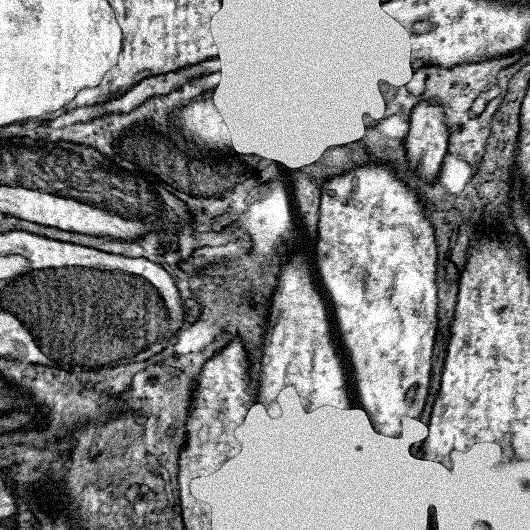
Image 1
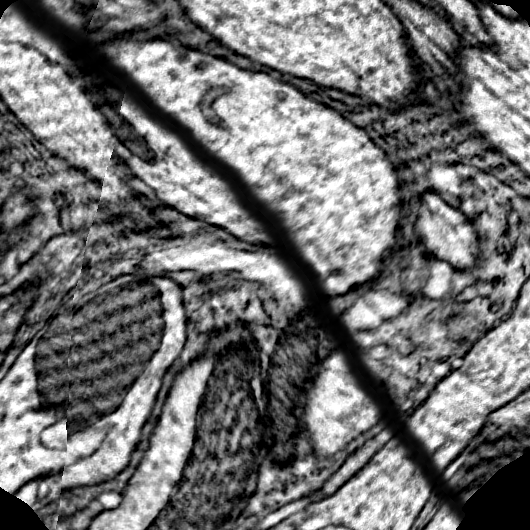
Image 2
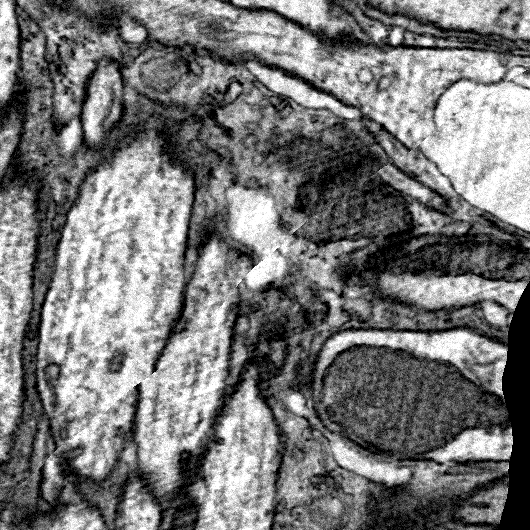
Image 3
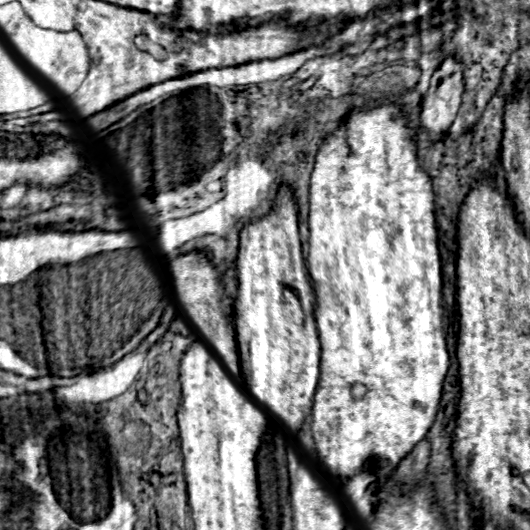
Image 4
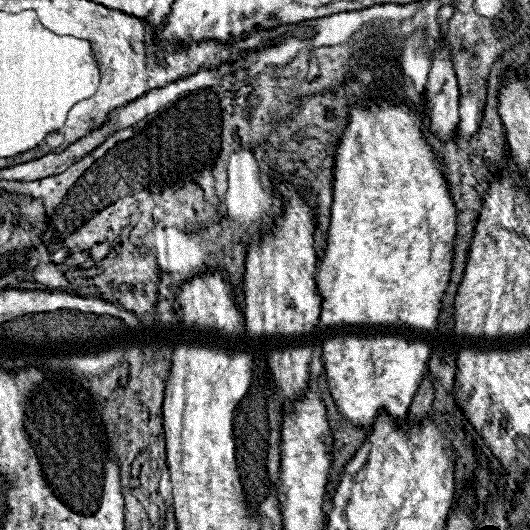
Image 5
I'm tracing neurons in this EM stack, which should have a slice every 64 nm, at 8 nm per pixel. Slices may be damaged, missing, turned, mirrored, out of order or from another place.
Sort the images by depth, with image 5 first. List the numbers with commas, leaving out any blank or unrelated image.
5, 4, 3, 1, 2

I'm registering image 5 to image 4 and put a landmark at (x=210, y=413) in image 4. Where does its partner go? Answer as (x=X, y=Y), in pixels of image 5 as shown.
(x=197, y=409)

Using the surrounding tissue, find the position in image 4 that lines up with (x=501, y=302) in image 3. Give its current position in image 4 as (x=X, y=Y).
(x=6, y=187)

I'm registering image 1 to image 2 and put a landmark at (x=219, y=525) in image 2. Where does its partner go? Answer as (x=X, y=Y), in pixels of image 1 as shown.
(x=50, y=141)

